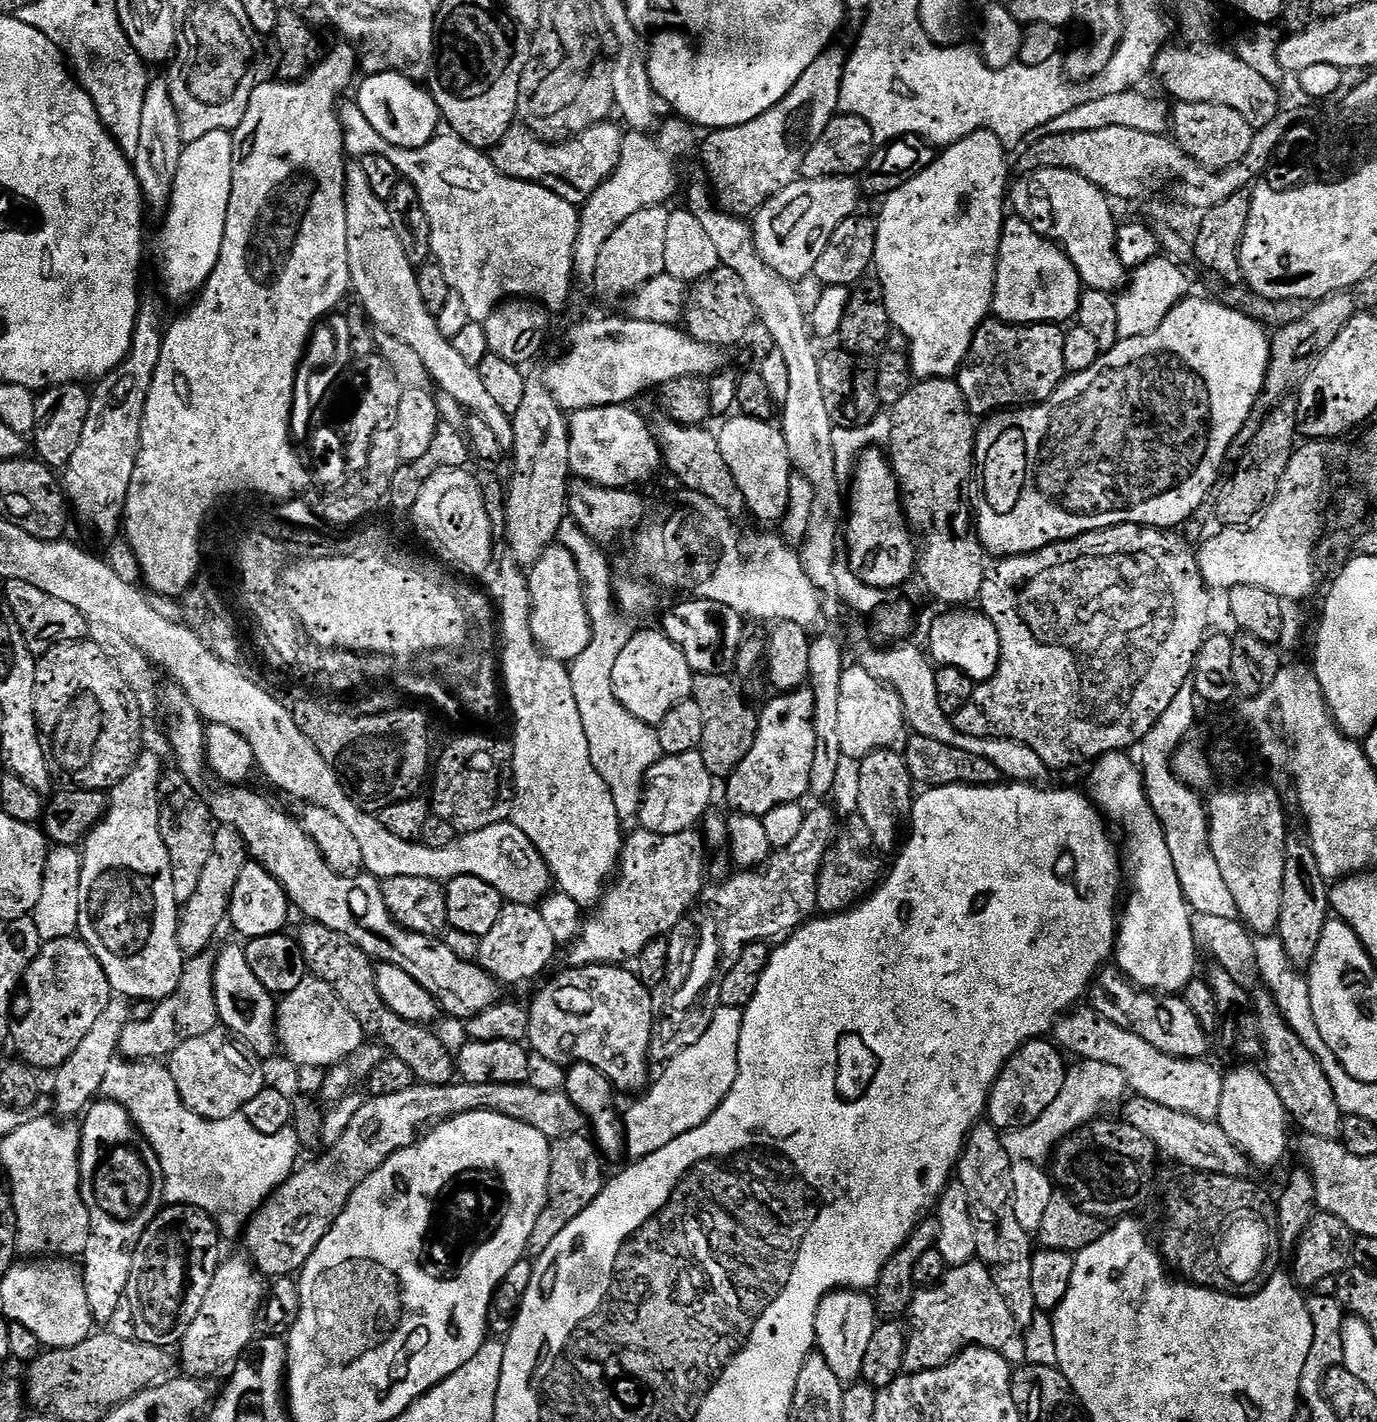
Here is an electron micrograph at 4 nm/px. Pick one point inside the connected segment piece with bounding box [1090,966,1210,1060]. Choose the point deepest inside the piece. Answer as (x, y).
(1164, 1020)

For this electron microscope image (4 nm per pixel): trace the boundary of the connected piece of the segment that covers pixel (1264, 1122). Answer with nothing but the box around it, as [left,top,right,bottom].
[1218,1066,1290,1168]

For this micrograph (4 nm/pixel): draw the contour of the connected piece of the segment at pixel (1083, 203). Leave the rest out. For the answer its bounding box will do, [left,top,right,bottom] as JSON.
[1010,168,1126,293]

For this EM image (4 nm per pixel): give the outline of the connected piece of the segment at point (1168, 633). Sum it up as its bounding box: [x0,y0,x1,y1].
[951,524,1213,770]

